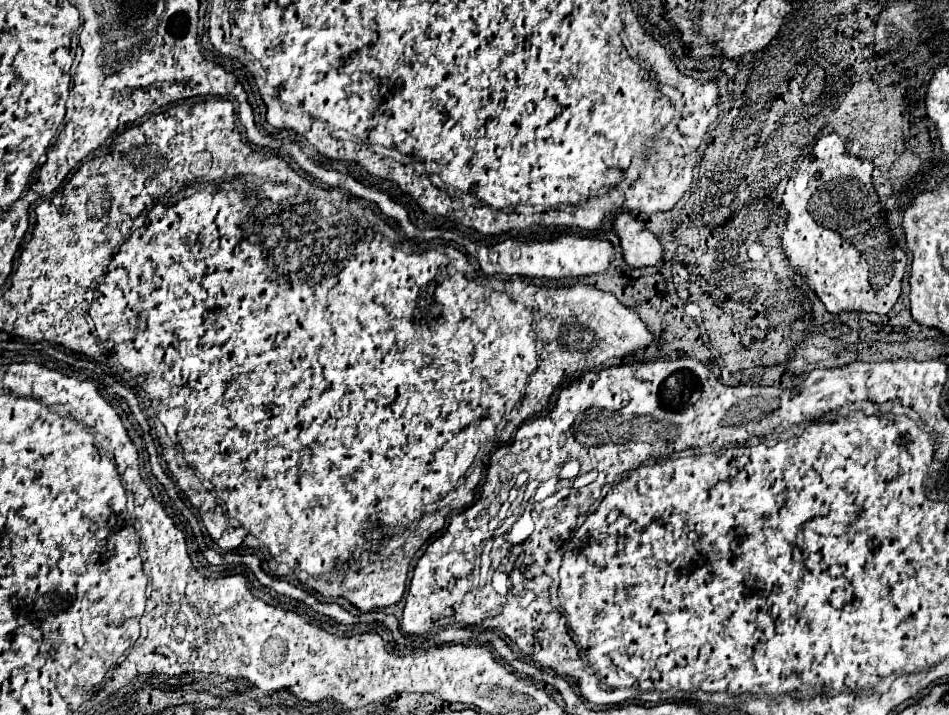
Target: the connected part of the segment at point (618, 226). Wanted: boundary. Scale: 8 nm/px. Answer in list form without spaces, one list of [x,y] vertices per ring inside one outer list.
[[[623,212],[615,218],[615,230],[621,240],[623,258],[631,268],[657,266],[663,260],[665,248],[659,238],[649,232],[643,222],[635,220],[631,214]]]

